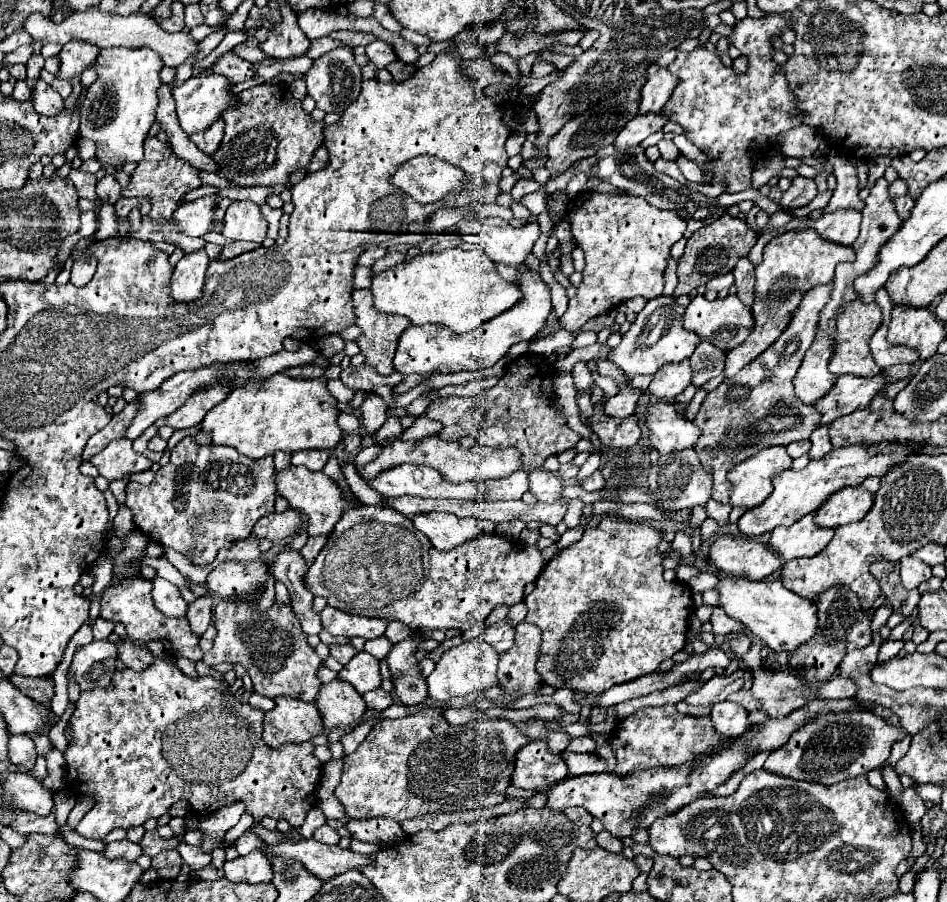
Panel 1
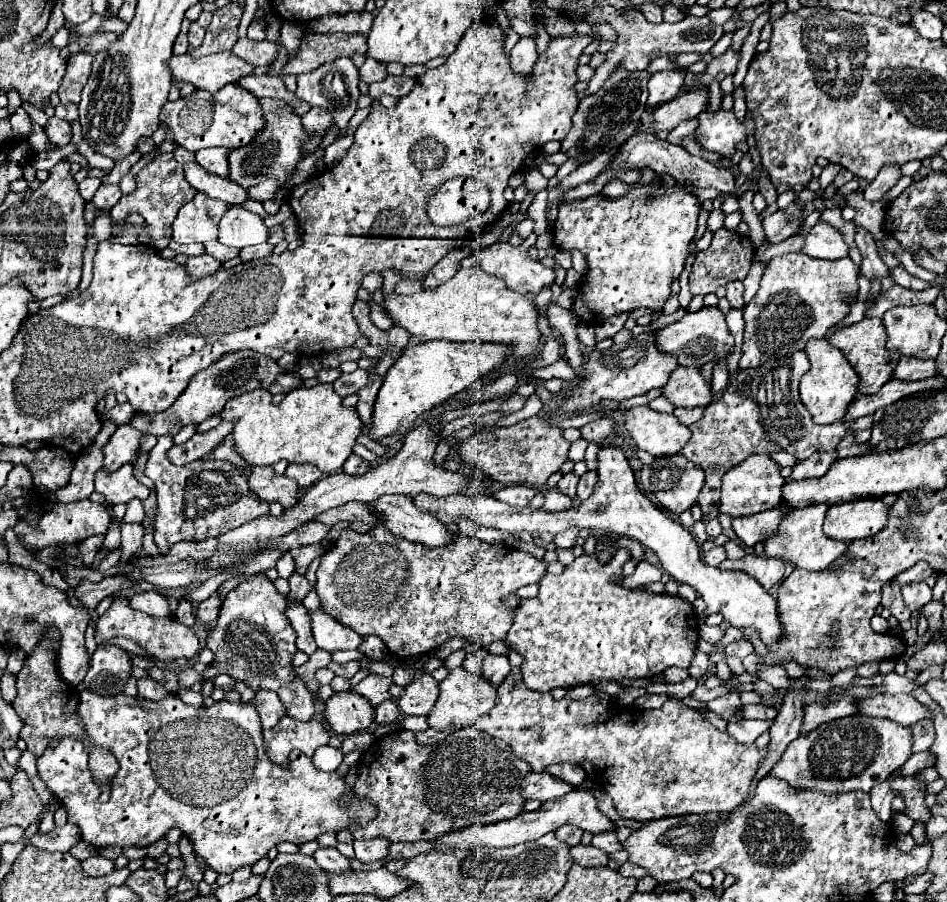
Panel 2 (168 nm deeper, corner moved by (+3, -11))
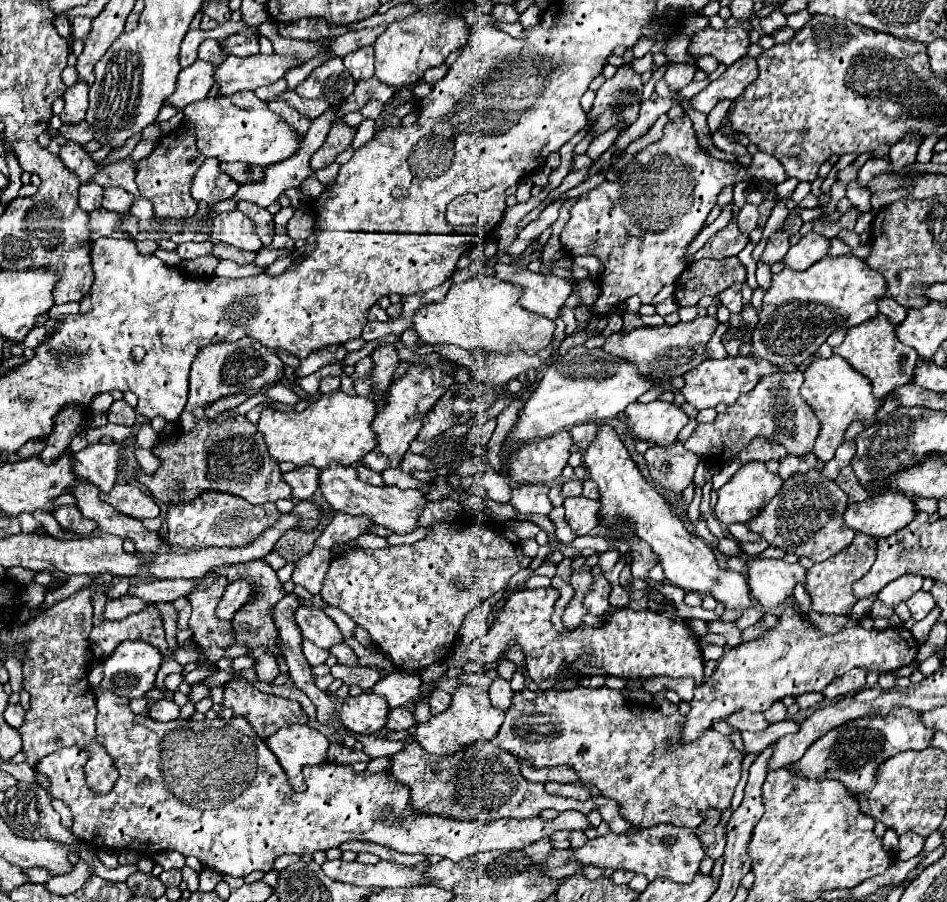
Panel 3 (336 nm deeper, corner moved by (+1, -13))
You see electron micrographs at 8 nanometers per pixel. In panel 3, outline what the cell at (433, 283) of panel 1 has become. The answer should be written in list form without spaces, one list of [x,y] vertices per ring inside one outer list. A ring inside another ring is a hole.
[[[477,275],[463,283],[451,285],[449,293],[439,303],[423,305],[413,315],[413,329],[427,345],[453,343],[463,349],[509,353],[511,345],[519,345],[527,355],[537,355],[553,337],[555,323],[537,313],[523,309],[517,299],[521,287],[503,281],[495,275]]]

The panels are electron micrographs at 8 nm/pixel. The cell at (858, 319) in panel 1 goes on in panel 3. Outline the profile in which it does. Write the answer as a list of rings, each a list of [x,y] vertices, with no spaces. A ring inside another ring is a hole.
[[[881,313],[877,317],[873,317],[873,321],[867,321],[865,325],[857,327],[857,329],[849,329],[845,341],[839,347],[835,347],[833,353],[847,359],[855,371],[863,373],[871,381],[873,395],[877,399],[883,399],[895,387],[909,383],[913,377],[915,361],[917,361],[917,351],[913,351],[897,341],[897,337],[893,335],[893,323]]]

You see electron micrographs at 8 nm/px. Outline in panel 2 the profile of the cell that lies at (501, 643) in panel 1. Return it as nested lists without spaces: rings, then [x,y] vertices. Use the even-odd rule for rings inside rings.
[[[491,653],[485,657],[483,677],[485,677],[493,687],[499,687],[509,673],[511,673],[511,665],[509,665],[509,659],[507,659],[507,657],[491,655]]]

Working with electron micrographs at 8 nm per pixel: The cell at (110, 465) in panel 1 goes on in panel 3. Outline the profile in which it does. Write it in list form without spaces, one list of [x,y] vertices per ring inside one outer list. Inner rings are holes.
[[[133,483],[115,485],[105,495],[105,503],[113,505],[119,513],[125,513],[135,519],[147,519],[159,515],[159,507],[155,505],[155,501]]]

